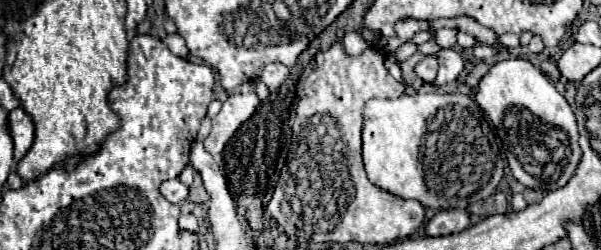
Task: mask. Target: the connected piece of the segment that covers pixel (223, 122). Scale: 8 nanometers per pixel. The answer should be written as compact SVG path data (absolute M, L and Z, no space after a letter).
M239 92L231 94L223 102L223 108L219 110L219 114L213 118L213 130L205 140L207 152L211 154L223 152L229 138L239 130L243 122L251 118L257 106L259 106L257 94L239 94Z

